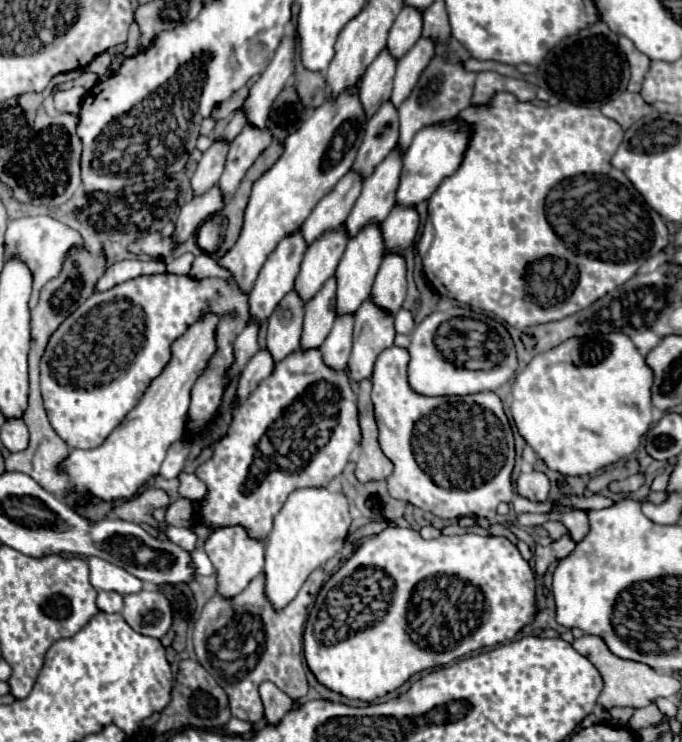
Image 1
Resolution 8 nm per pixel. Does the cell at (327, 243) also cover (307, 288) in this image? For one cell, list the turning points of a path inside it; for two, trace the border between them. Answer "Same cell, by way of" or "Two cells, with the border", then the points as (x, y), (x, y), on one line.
Same cell, by way of (311, 265)

